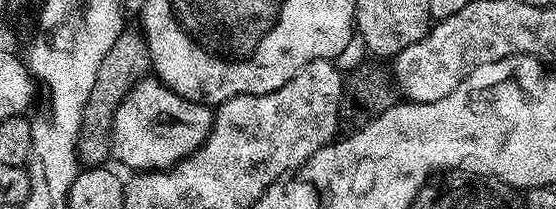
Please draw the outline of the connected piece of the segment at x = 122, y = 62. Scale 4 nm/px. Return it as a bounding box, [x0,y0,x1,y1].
[76,27,150,168]

